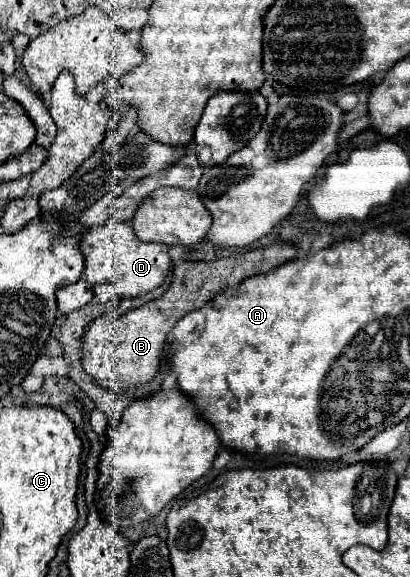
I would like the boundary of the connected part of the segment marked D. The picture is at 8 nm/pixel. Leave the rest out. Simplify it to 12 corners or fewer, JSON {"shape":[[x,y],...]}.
{"shape":[[107,220],[81,240],[87,282],[123,298],[155,290],[167,246]]}

